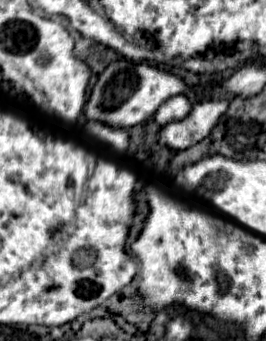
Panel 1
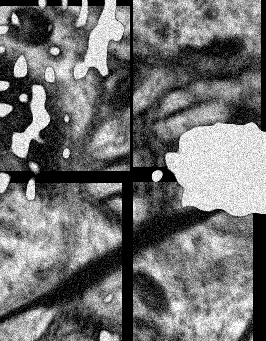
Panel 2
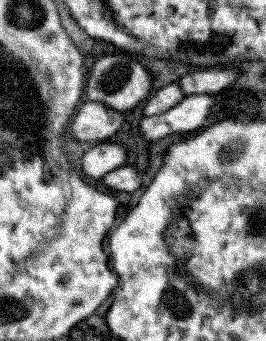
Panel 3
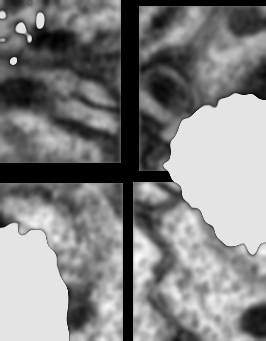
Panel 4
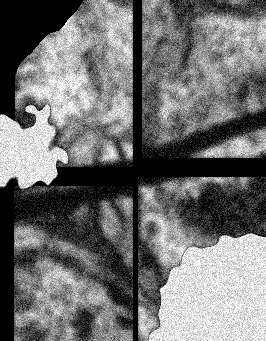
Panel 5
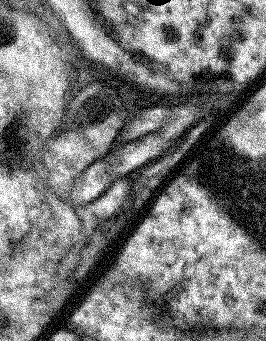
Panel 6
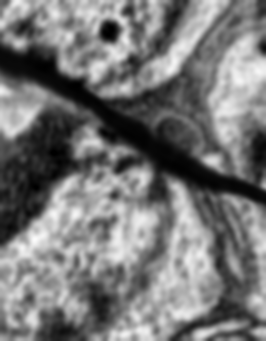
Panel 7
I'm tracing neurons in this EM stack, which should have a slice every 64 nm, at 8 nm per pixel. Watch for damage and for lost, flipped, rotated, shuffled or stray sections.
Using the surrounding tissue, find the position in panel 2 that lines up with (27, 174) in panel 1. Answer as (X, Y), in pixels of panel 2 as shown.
(18, 221)

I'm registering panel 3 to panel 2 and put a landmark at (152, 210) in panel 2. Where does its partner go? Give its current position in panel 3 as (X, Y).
(149, 172)

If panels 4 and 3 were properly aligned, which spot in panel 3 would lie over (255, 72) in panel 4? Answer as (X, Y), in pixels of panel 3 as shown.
(15, 67)

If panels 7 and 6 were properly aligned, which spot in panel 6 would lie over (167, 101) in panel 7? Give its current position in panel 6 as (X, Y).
(95, 81)

